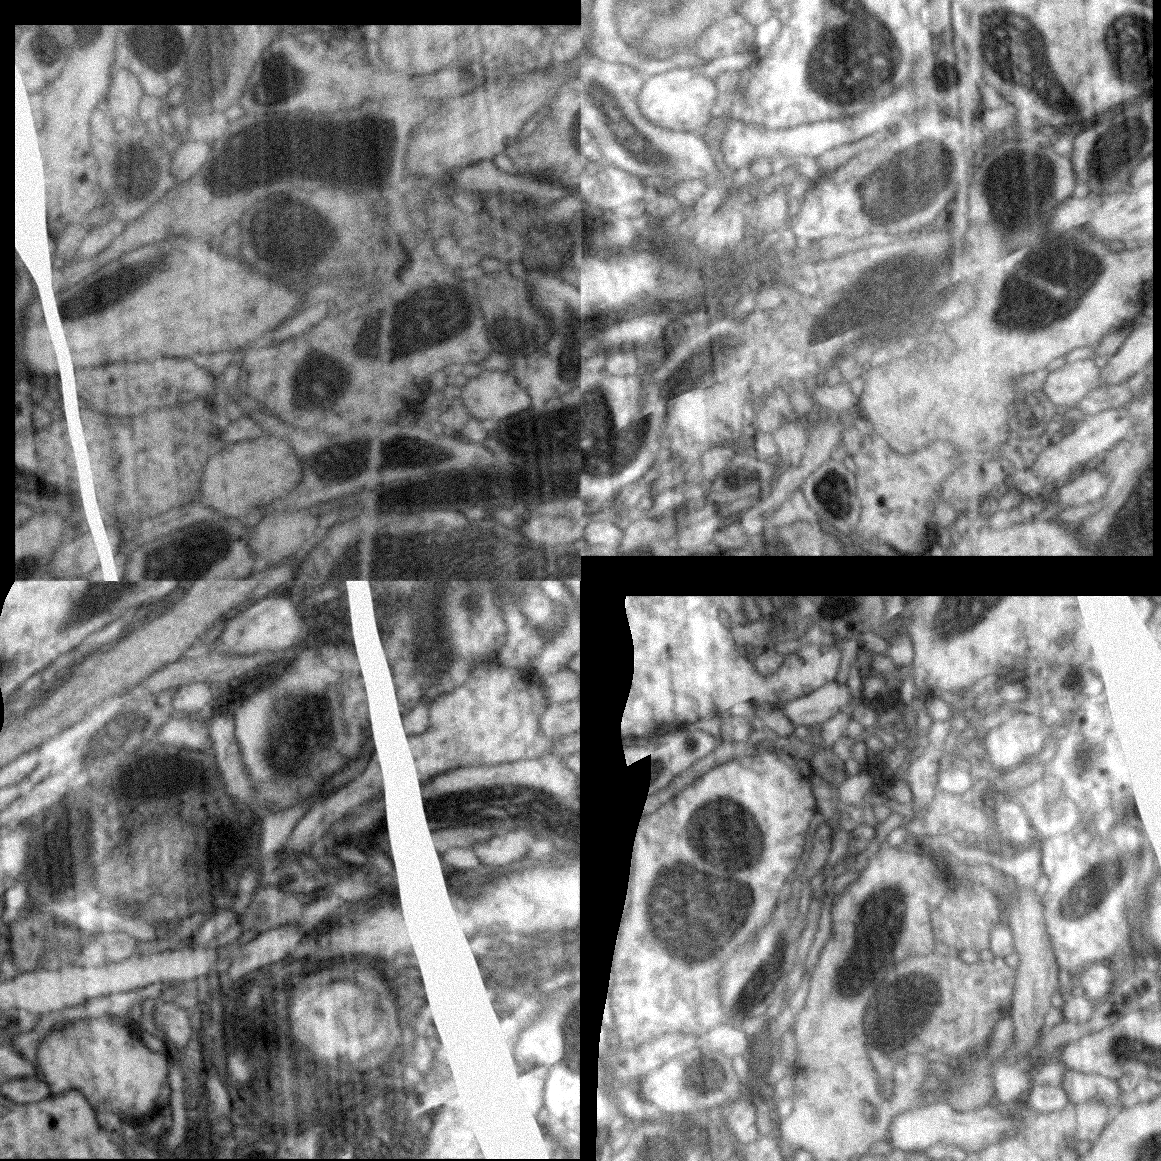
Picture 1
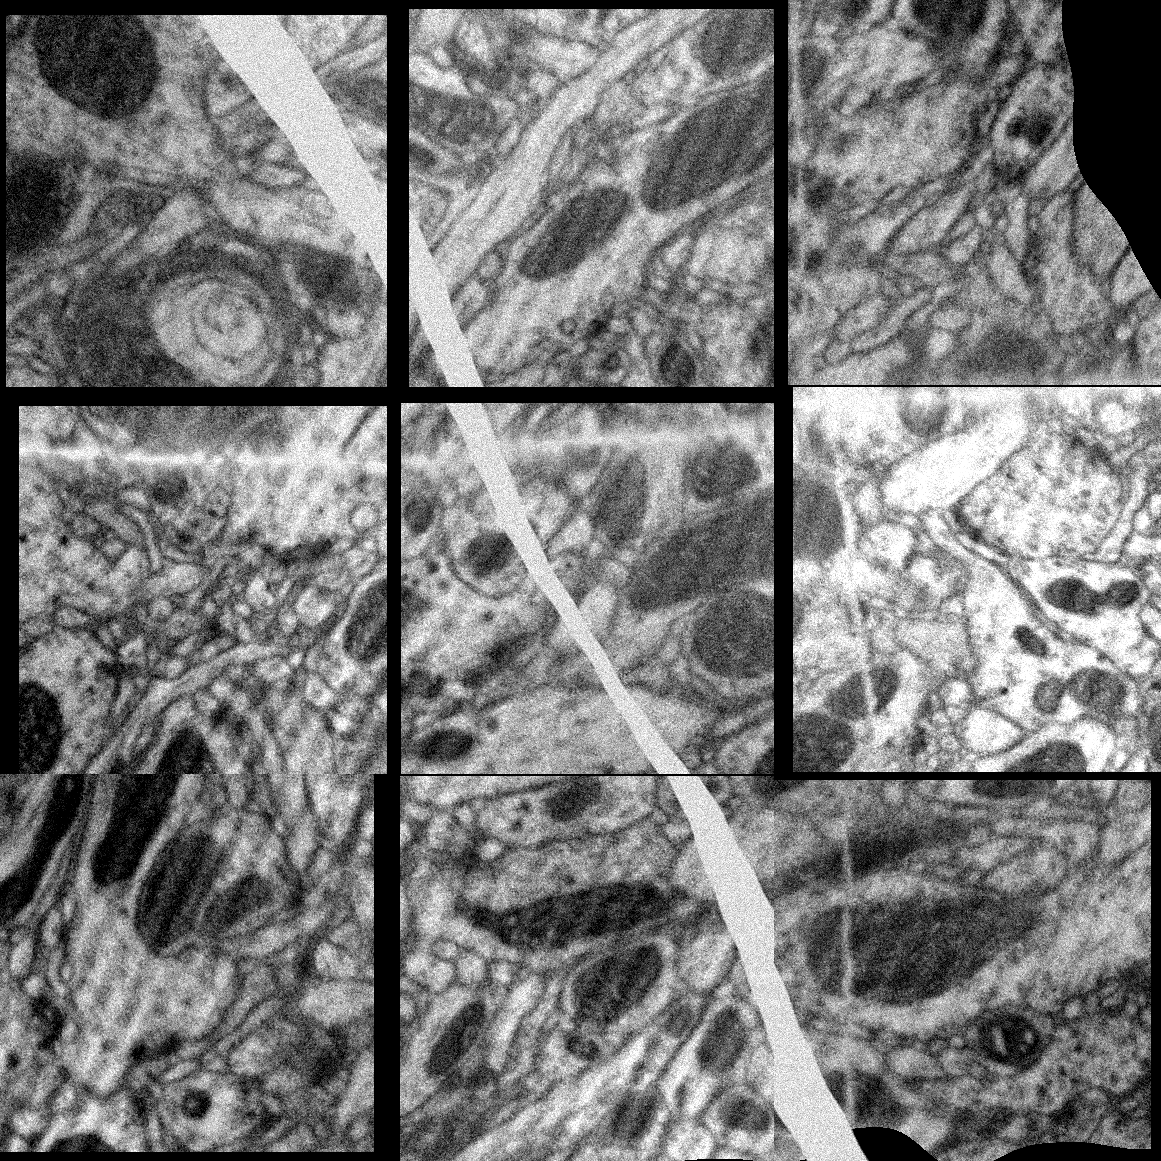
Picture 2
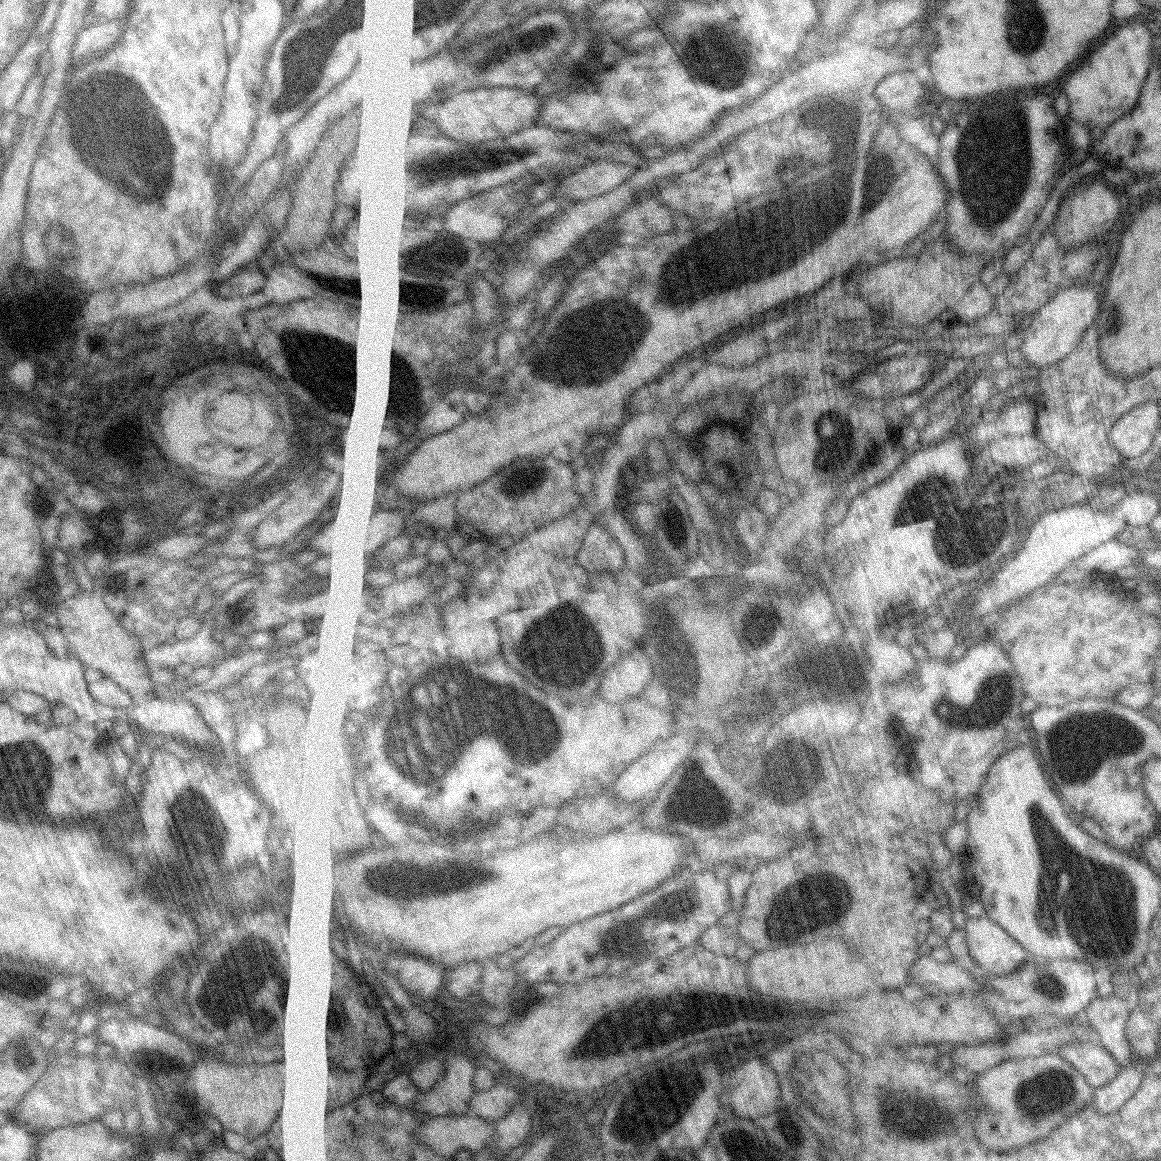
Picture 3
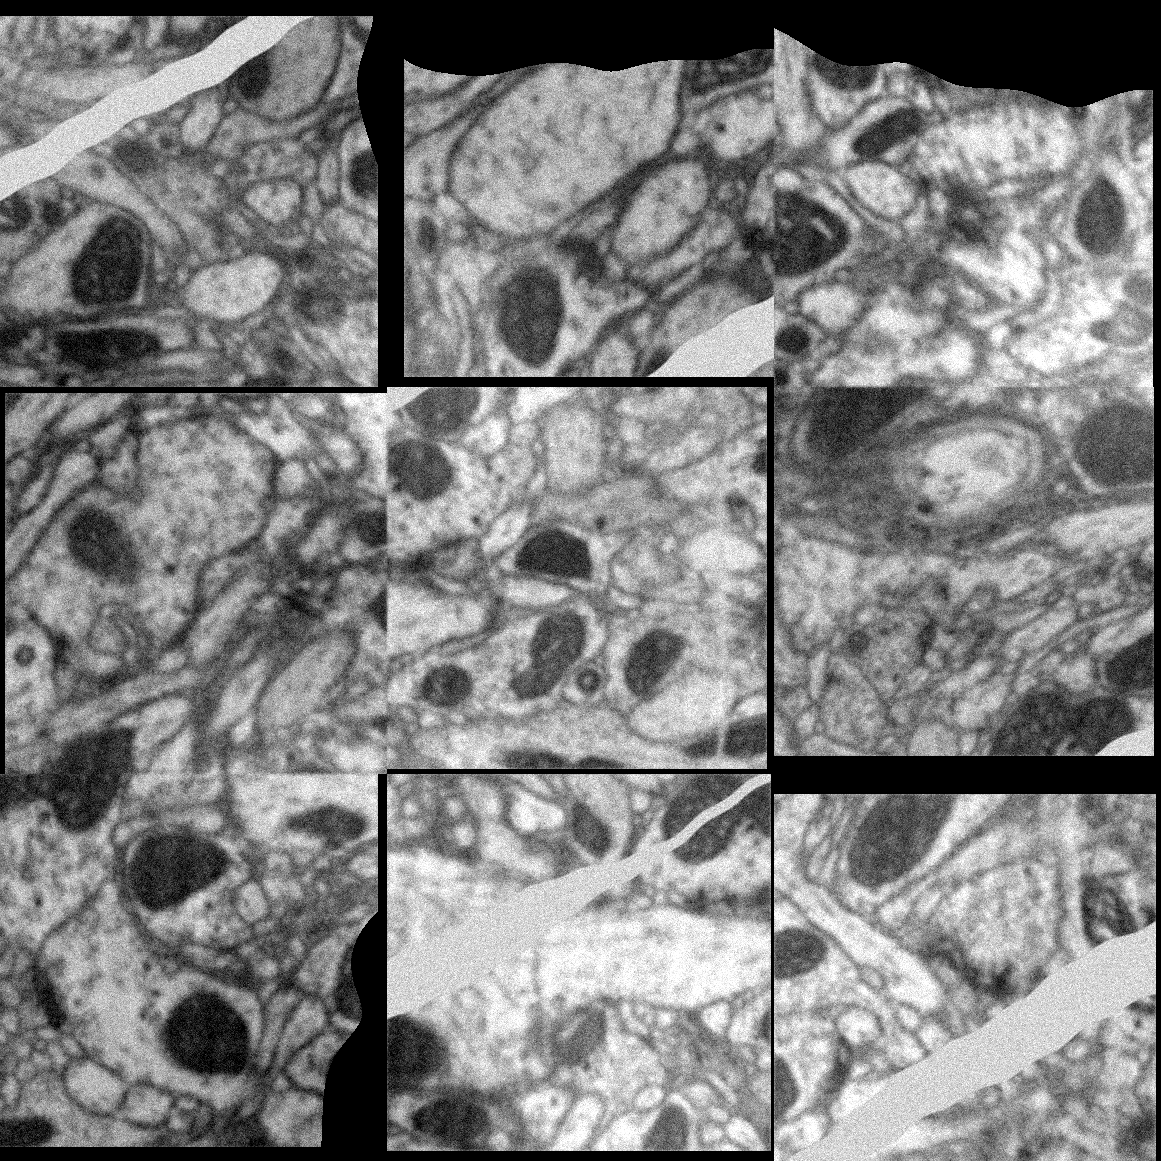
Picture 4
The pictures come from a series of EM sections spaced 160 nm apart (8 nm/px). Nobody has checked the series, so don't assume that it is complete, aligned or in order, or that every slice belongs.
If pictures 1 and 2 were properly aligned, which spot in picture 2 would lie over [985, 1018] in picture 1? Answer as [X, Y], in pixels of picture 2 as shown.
[258, 882]

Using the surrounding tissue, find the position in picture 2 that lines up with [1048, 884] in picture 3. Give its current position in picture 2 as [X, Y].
[1052, 683]

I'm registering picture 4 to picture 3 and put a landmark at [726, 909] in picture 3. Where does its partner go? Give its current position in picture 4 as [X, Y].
[586, 655]

